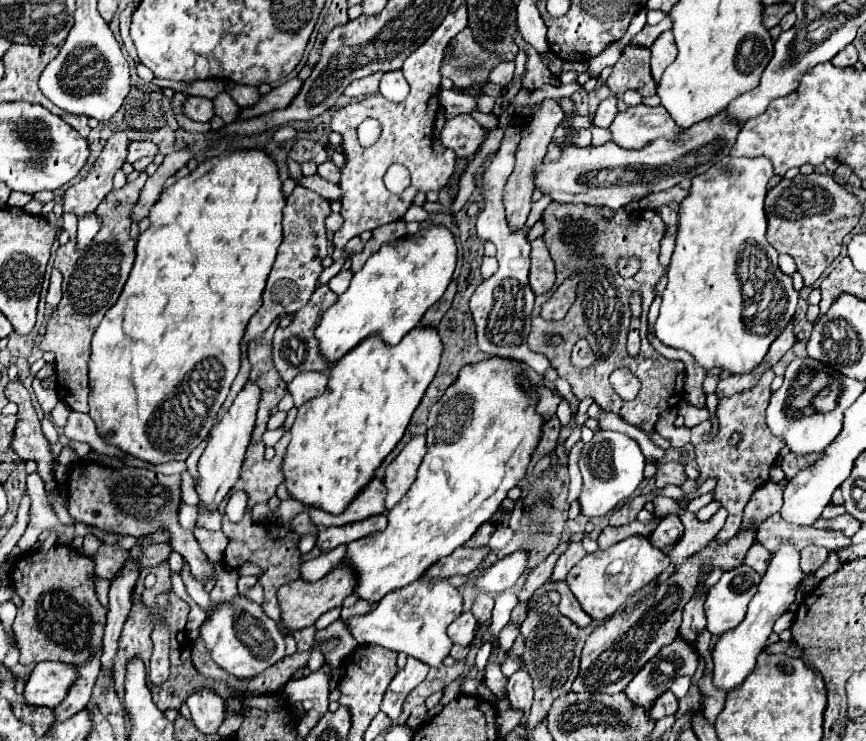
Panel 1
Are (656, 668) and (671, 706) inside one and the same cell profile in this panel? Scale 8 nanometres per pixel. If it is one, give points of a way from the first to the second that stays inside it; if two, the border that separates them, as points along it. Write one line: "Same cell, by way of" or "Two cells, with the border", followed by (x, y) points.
Two cells, with the border (648, 710), (650, 709), (651, 703), (654, 702), (654, 700), (658, 698), (659, 695), (662, 695), (664, 692), (667, 692), (670, 689)

